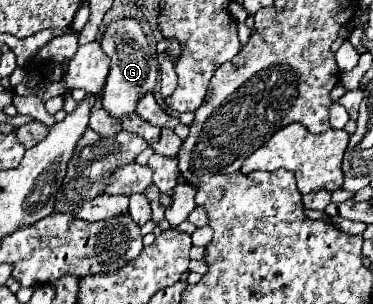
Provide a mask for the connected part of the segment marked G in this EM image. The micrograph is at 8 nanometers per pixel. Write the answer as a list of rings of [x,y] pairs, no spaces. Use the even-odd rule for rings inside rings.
[[[118,17],[118,19],[110,21],[104,35],[102,35],[100,45],[112,61],[110,73],[106,79],[106,87],[102,91],[102,103],[110,115],[120,119],[128,113],[134,113],[138,99],[154,89],[156,79],[158,79],[158,75],[156,75],[158,61],[150,51],[150,45],[148,45],[148,39],[142,31],[140,21],[132,19],[132,17]]]

